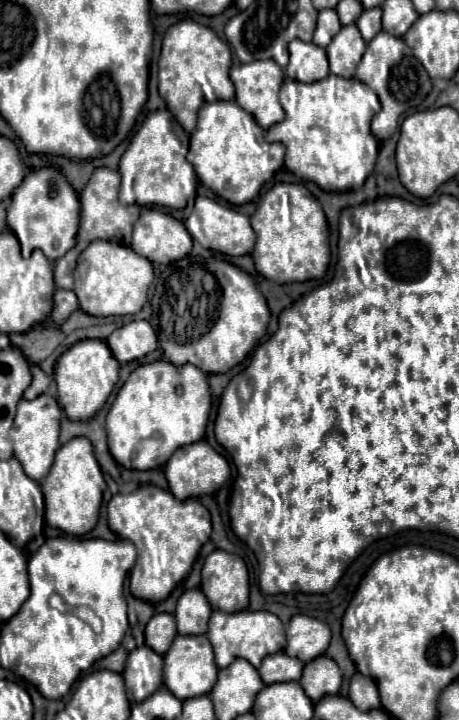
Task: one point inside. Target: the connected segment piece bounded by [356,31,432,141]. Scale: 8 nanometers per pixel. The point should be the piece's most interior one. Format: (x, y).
(388, 67)

